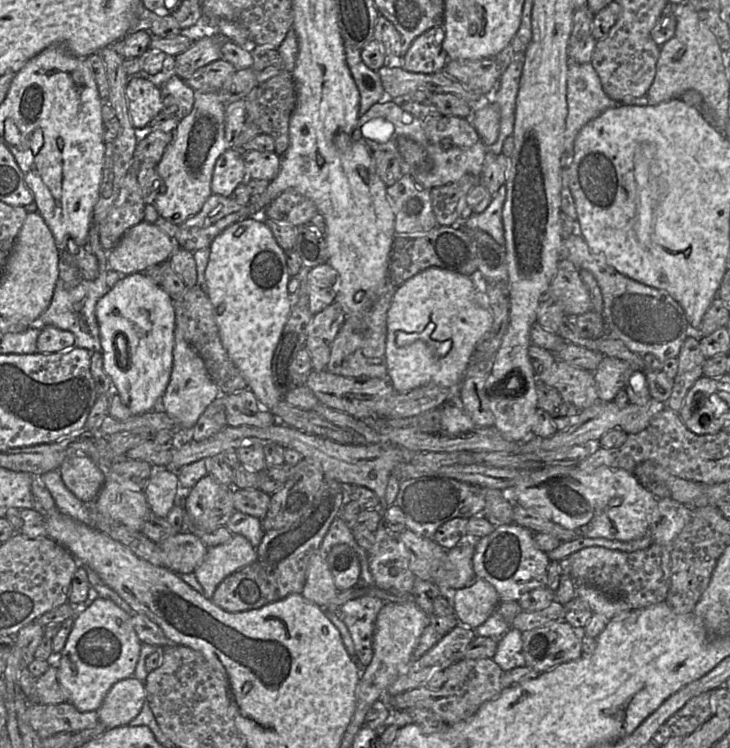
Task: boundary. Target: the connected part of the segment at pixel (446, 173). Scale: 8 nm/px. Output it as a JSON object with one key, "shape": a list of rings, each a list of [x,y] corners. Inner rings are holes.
{"shape":[[[389,98],[372,105],[359,117],[352,138],[363,140],[371,153],[375,149],[397,153],[403,174],[411,175],[417,184],[427,189],[456,182],[467,174],[481,176],[487,154],[486,146],[470,119],[454,116],[419,119],[404,111],[397,100]],[[377,118],[390,122],[394,126],[393,134],[385,143],[364,138],[361,130],[365,123]]]}

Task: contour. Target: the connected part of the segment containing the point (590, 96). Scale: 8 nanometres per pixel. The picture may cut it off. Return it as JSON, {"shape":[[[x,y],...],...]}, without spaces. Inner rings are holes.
{"shape":[[[569,59],[568,75],[567,75],[567,108],[566,128],[564,134],[565,156],[568,160],[573,155],[575,139],[579,131],[591,120],[597,118],[603,111],[609,108],[616,108],[622,105],[648,105],[646,96],[634,98],[630,100],[615,101],[607,96],[604,92],[600,78],[595,71],[592,63],[579,64]]]}

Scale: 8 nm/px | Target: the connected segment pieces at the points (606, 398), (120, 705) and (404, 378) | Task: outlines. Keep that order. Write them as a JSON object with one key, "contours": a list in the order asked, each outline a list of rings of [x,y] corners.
{"contours":[[[[604,357],[594,372],[597,394],[601,402],[613,402],[617,393],[624,389],[624,373],[630,363],[613,357]]],[[[134,676],[116,682],[99,709],[98,721],[107,729],[129,725],[141,711],[146,700],[144,683]]],[[[429,267],[409,280],[400,287],[396,287],[391,305],[387,313],[387,334],[386,334],[386,366],[387,379],[392,384],[395,391],[399,394],[406,394],[413,389],[426,386],[429,383],[454,390],[459,387],[464,379],[464,374],[470,365],[470,357],[477,342],[490,330],[493,319],[488,298],[483,291],[482,280],[476,281],[472,277],[462,275],[457,272],[449,271],[438,267]]]]}

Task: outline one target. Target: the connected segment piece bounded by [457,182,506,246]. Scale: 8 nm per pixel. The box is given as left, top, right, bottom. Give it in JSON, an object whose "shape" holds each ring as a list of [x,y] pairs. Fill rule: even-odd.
{"shape":[[[506,182],[503,184],[489,206],[480,214],[472,215],[457,226],[465,230],[479,229],[488,233],[498,244],[505,246],[504,229],[502,223],[502,209],[506,199]]]}

